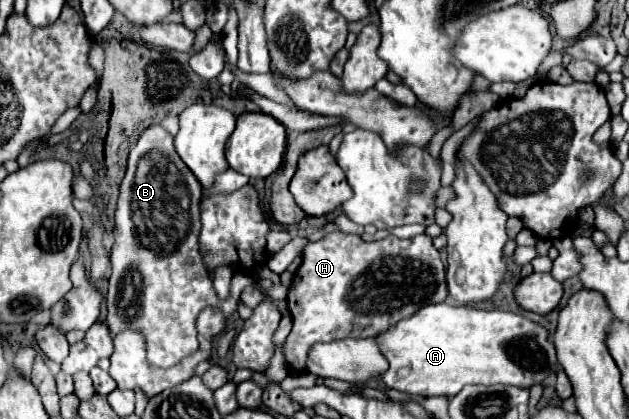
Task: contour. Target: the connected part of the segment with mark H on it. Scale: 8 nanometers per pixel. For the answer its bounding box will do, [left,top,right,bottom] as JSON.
[283,231,445,373]

